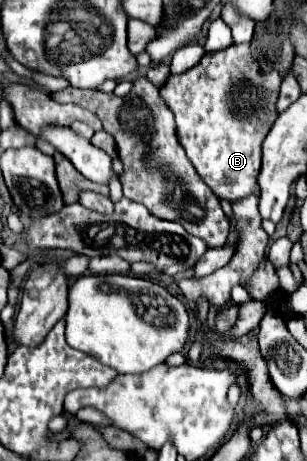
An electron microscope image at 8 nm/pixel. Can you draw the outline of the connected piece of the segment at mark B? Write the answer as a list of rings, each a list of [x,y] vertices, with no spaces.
[[[241,43],[241,45],[231,45],[223,51],[205,53],[195,67],[191,67],[181,75],[171,75],[165,81],[165,85],[159,89],[161,99],[175,115],[177,139],[181,147],[185,149],[195,171],[201,175],[201,179],[211,187],[211,191],[219,199],[237,201],[247,195],[259,193],[257,175],[261,169],[261,145],[267,133],[271,131],[275,119],[279,117],[275,109],[279,87],[281,87],[281,73],[279,71],[263,73],[251,55],[249,43]]]

